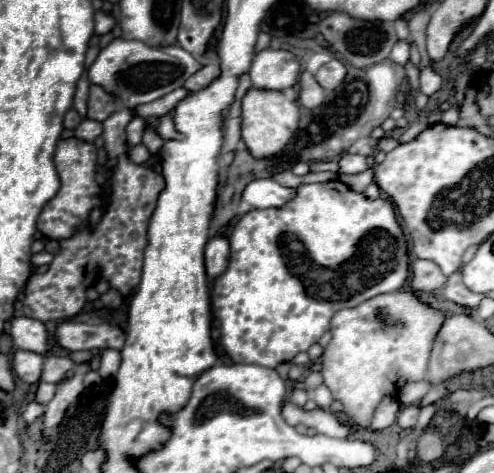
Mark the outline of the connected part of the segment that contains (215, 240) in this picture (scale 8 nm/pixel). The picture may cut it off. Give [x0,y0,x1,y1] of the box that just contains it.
[206,235,228,279]

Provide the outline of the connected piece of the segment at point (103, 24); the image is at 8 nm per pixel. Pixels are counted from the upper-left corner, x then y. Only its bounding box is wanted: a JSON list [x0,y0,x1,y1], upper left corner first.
[94,13,114,35]

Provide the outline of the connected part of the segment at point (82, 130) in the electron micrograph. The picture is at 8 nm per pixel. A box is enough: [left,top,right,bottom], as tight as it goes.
[74,119,102,141]

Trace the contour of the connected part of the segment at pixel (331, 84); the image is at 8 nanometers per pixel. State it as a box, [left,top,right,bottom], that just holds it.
[314,57,346,91]

